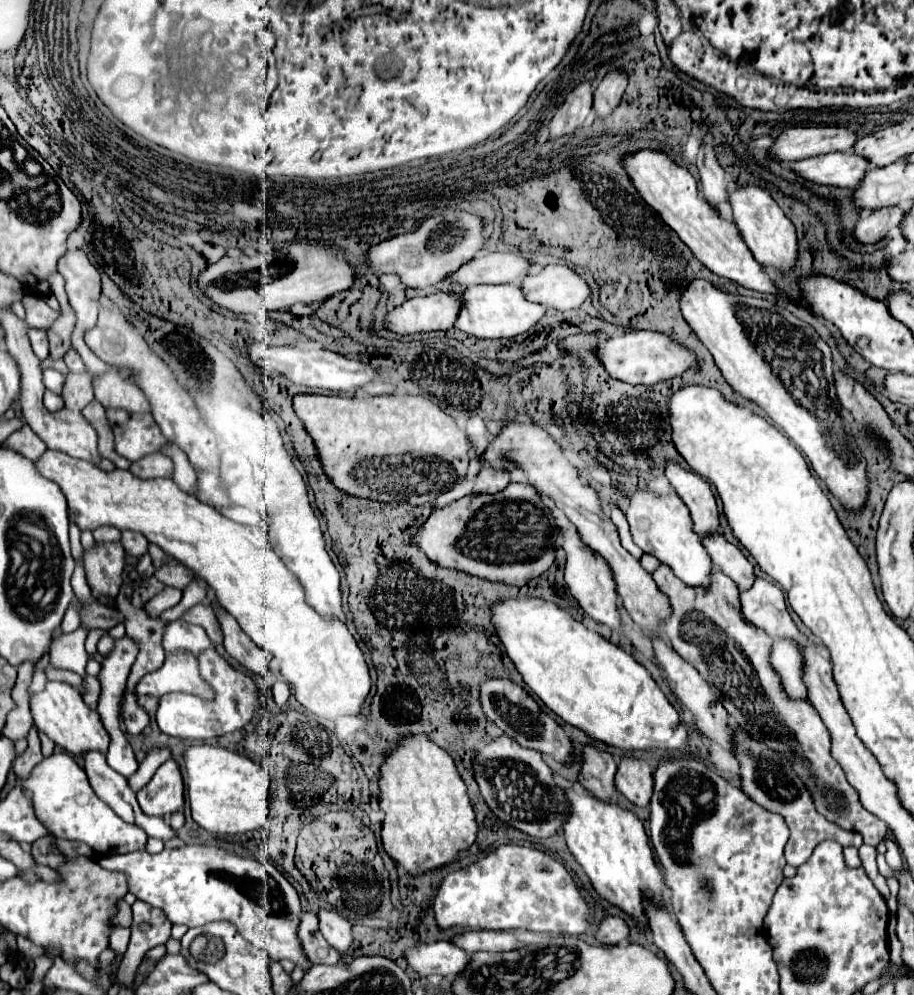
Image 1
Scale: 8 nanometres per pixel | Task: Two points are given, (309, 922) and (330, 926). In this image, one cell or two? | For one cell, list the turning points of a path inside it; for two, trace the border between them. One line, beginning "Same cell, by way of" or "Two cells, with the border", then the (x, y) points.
Two cells, with the border (317, 914), (319, 929), (325, 941), (342, 954)

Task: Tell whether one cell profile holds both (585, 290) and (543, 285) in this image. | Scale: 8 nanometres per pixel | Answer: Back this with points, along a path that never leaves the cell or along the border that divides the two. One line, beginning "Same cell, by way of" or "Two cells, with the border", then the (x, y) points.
Same cell, by way of (564, 289)

